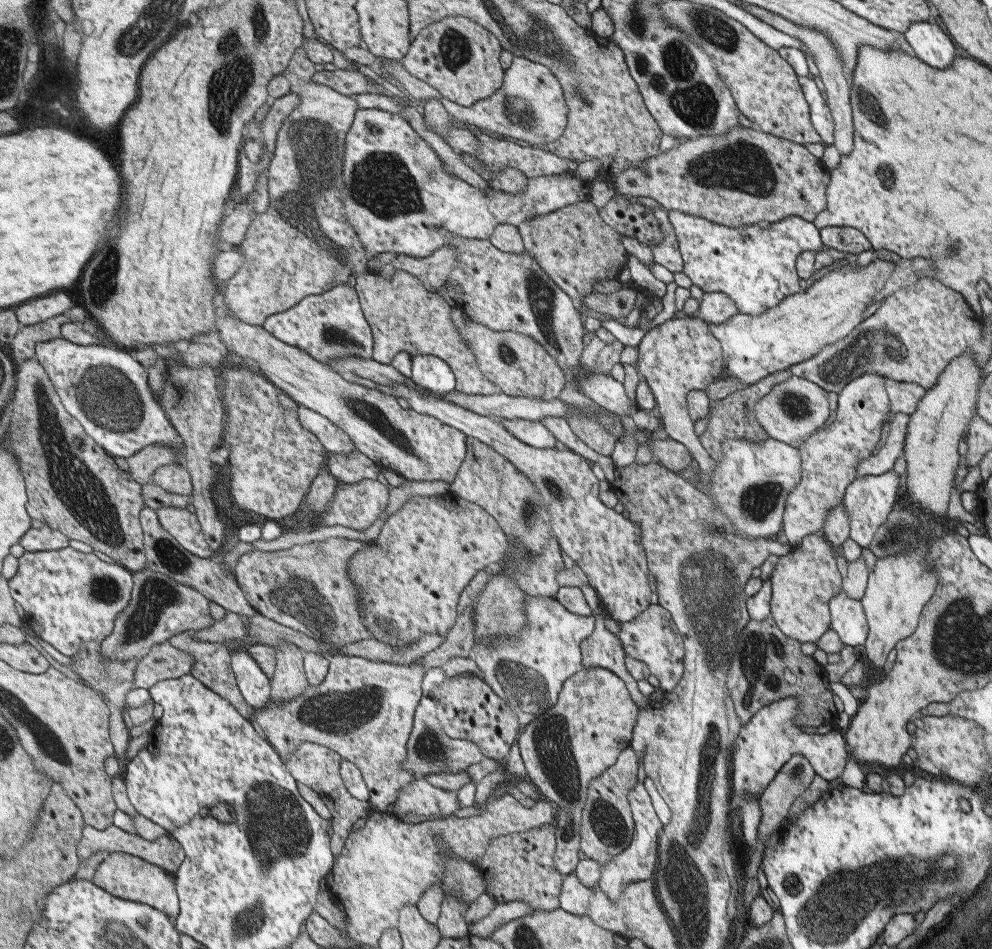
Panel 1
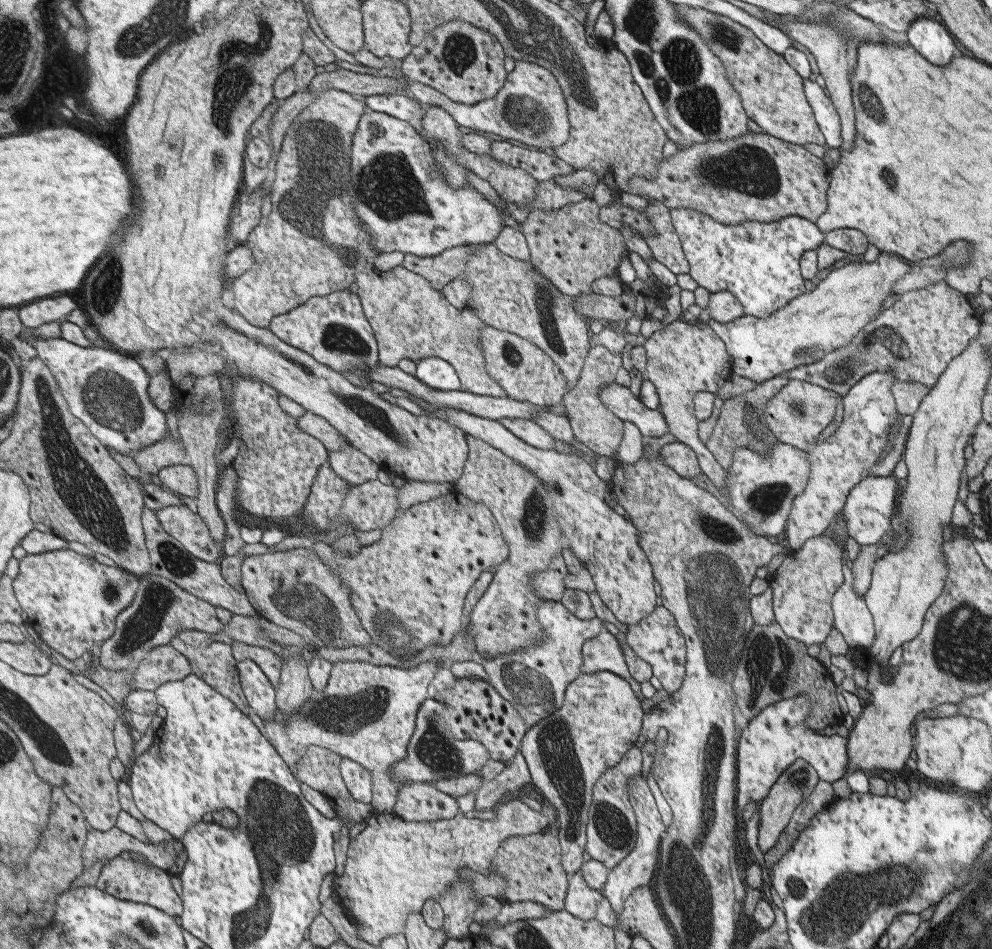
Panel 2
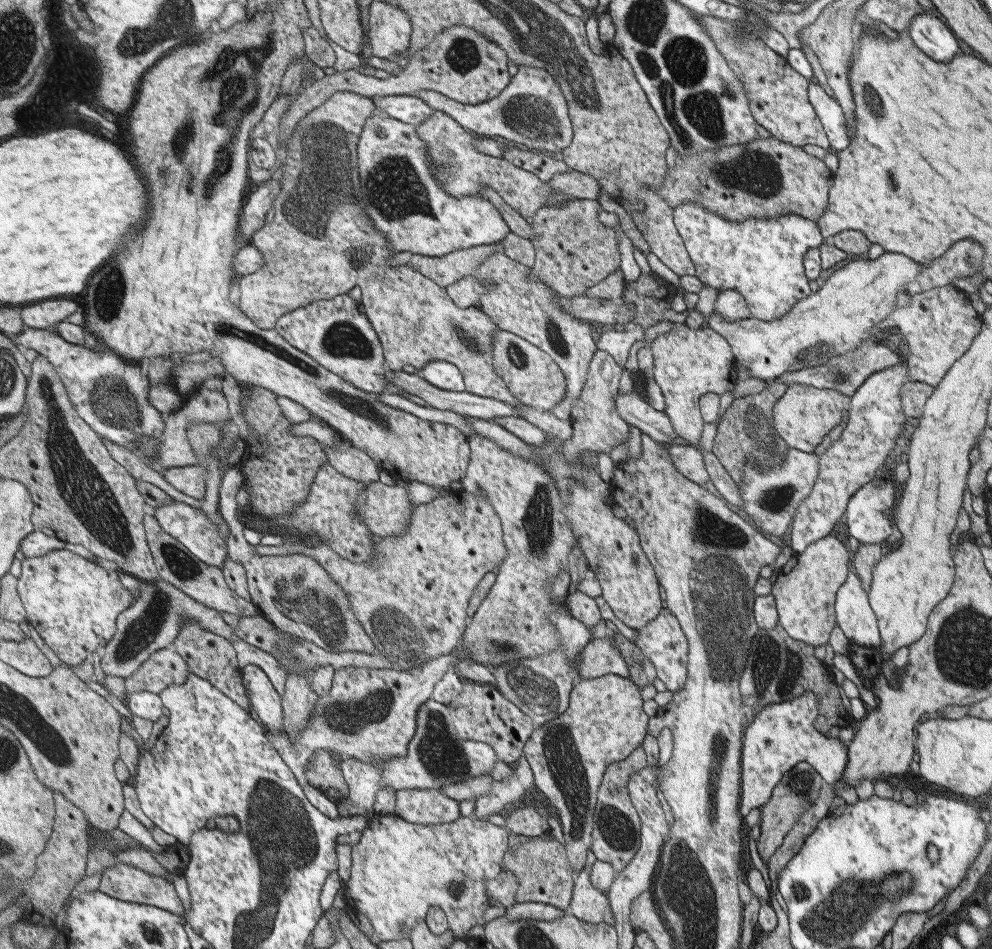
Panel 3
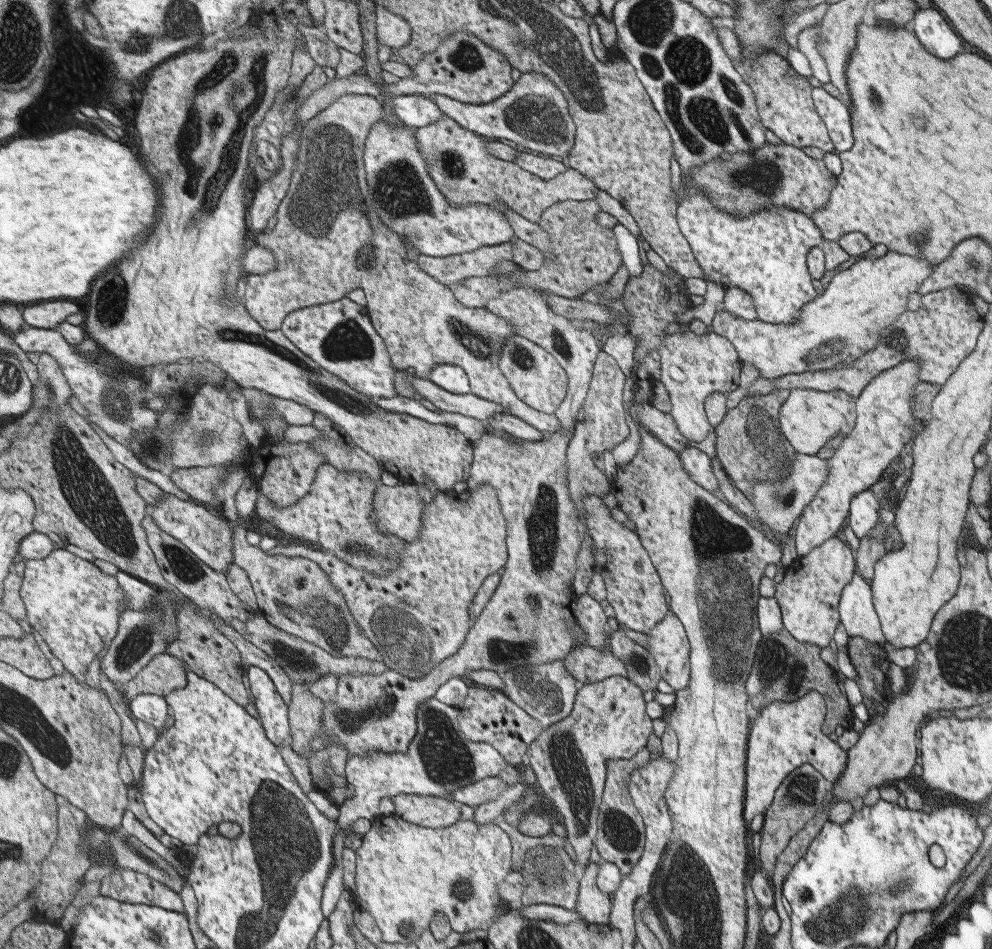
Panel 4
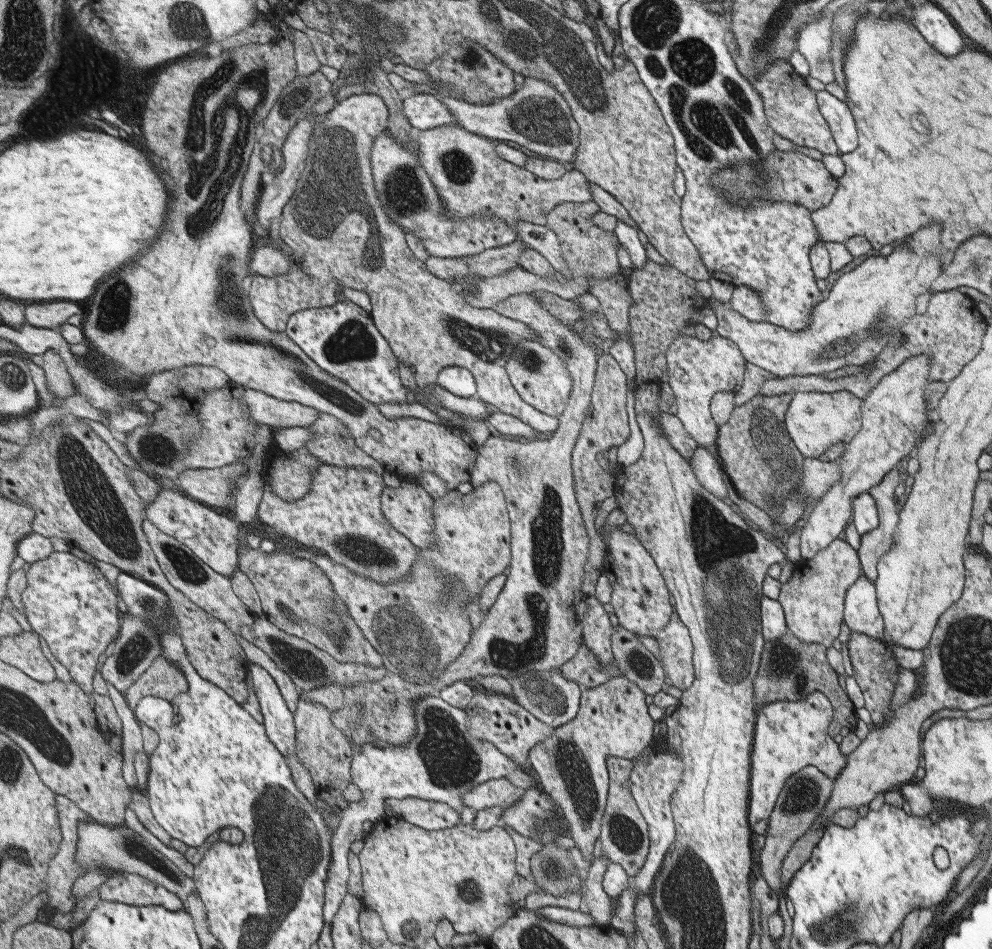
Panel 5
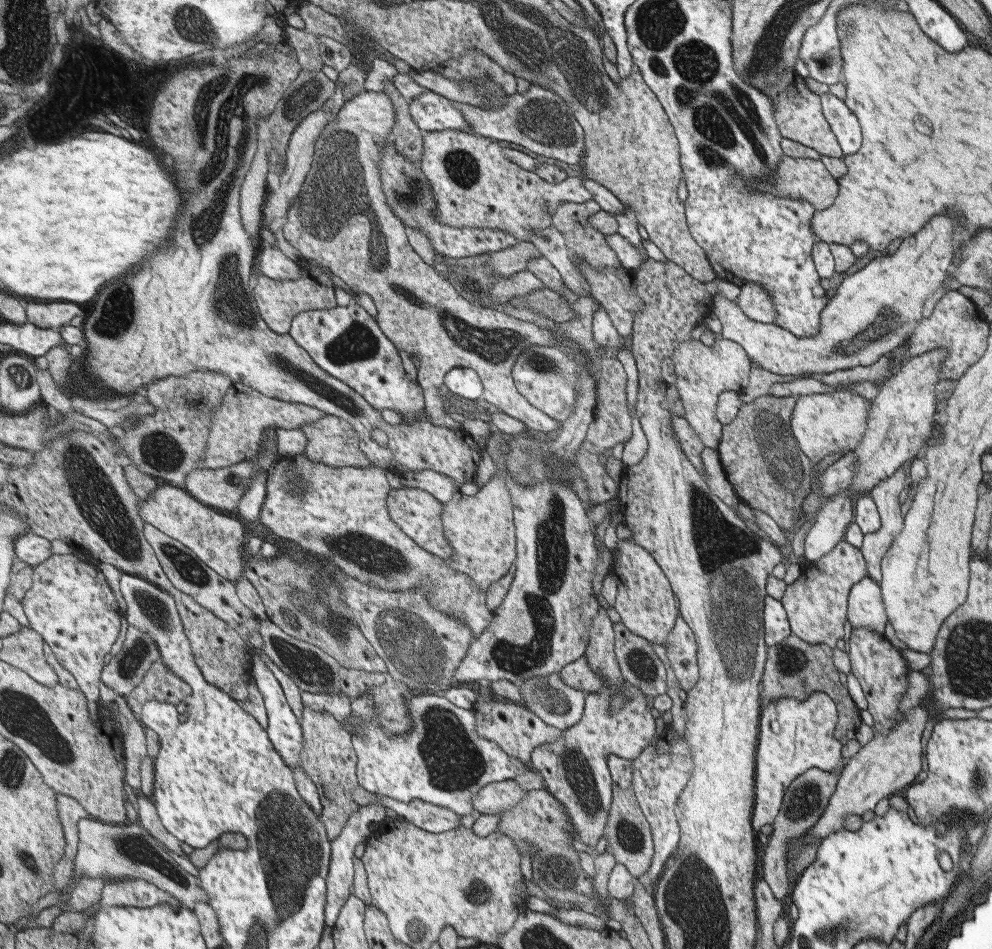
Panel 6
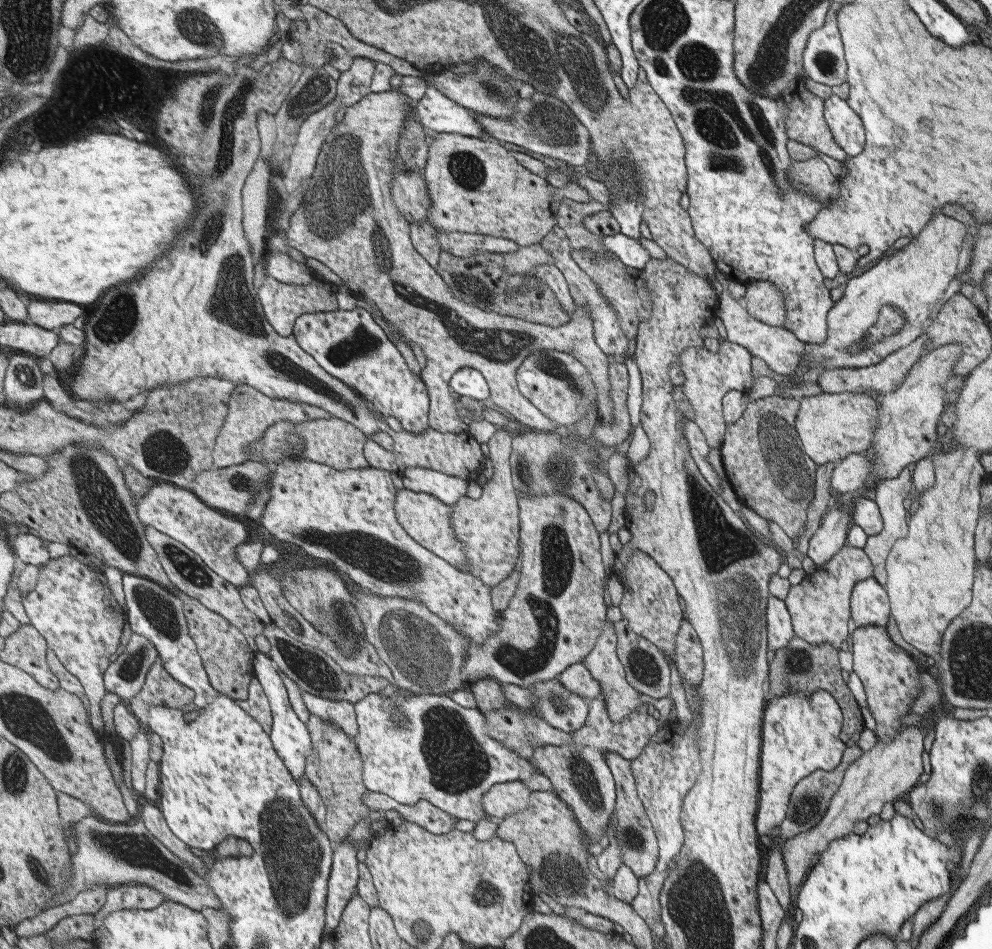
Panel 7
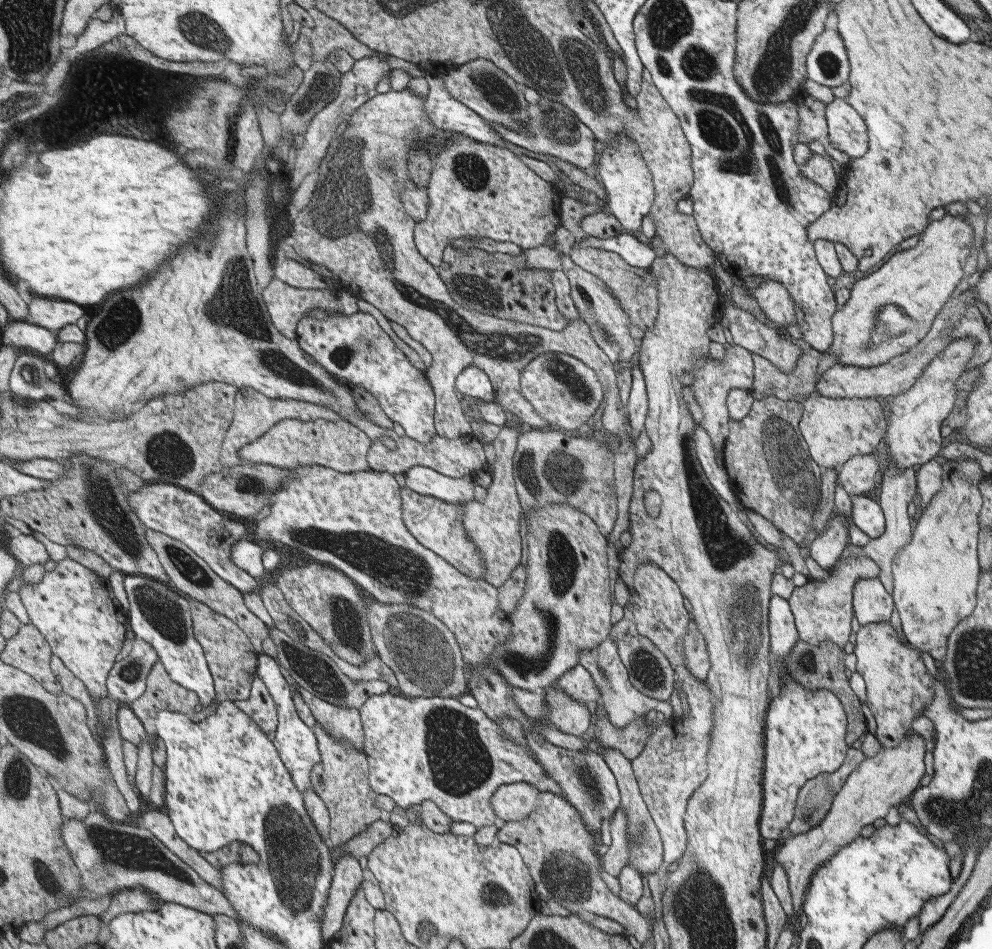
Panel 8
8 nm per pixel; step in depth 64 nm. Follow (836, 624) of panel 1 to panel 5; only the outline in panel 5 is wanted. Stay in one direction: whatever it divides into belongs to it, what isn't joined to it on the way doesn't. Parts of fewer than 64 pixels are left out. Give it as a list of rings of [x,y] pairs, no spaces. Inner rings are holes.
[[[862,574],[845,590],[843,622],[850,633],[860,633],[883,642],[883,618],[877,608],[875,586]]]

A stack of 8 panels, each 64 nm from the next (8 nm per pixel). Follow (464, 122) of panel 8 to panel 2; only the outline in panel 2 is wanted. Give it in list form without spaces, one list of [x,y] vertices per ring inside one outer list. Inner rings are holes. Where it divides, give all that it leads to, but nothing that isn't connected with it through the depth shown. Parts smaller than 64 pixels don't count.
[[[385,93],[380,95],[369,95],[361,98],[367,109],[375,112],[384,112],[399,120],[407,121],[411,117],[419,117],[425,114],[426,106],[413,99],[407,93],[394,94]]]

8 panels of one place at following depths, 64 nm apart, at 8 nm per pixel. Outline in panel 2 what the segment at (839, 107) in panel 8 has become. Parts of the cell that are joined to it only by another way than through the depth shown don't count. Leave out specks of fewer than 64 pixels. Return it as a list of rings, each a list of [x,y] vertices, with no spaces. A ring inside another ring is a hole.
[[[803,80],[805,94],[809,100],[810,108],[814,112],[814,118],[818,122],[819,129],[825,137],[825,144],[829,148],[838,149],[841,140],[841,128],[839,128],[839,116],[835,112],[835,106],[830,97],[823,94],[815,82]]]

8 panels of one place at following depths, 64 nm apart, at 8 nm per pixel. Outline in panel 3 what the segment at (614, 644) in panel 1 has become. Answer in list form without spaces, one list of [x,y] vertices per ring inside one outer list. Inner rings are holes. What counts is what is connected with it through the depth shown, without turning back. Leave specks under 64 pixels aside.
[[[614,636],[601,639],[592,639],[579,651],[575,658],[575,668],[578,669],[578,678],[589,679],[603,674],[616,674],[628,678],[628,670],[623,657],[619,655],[614,645]]]

